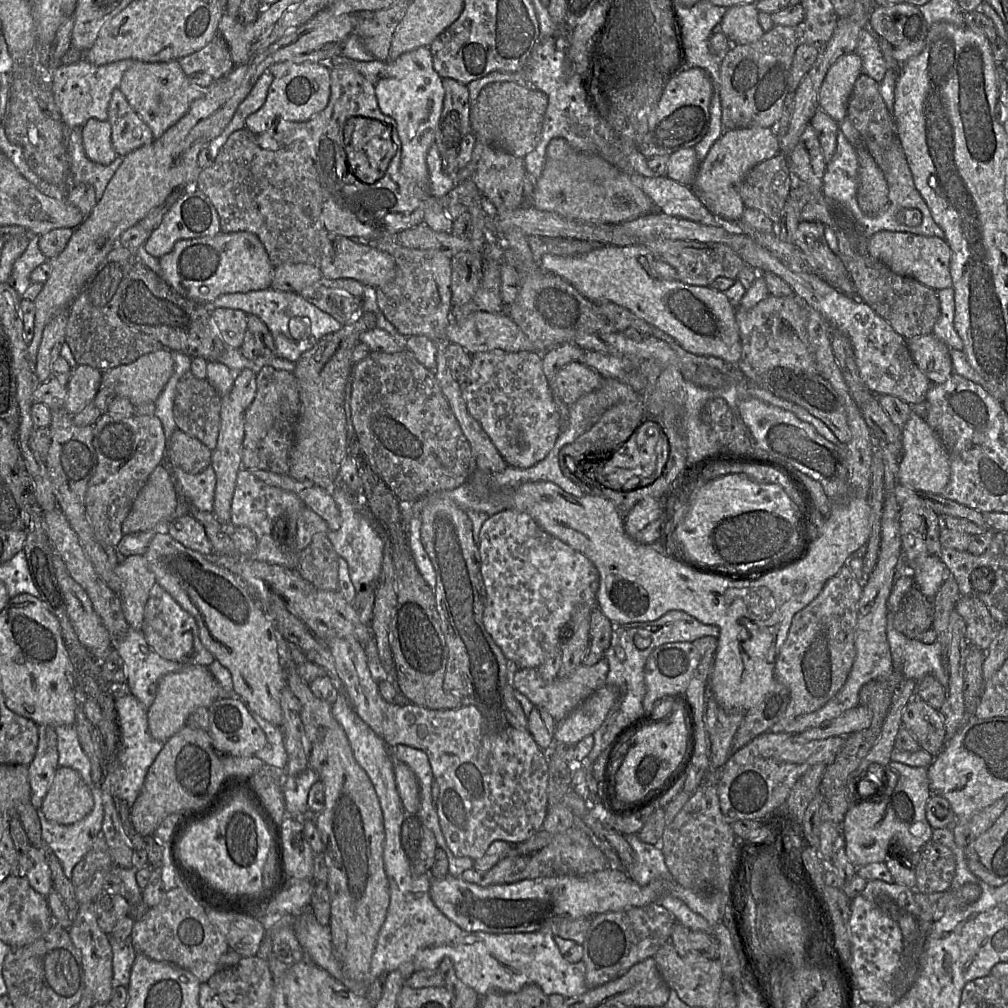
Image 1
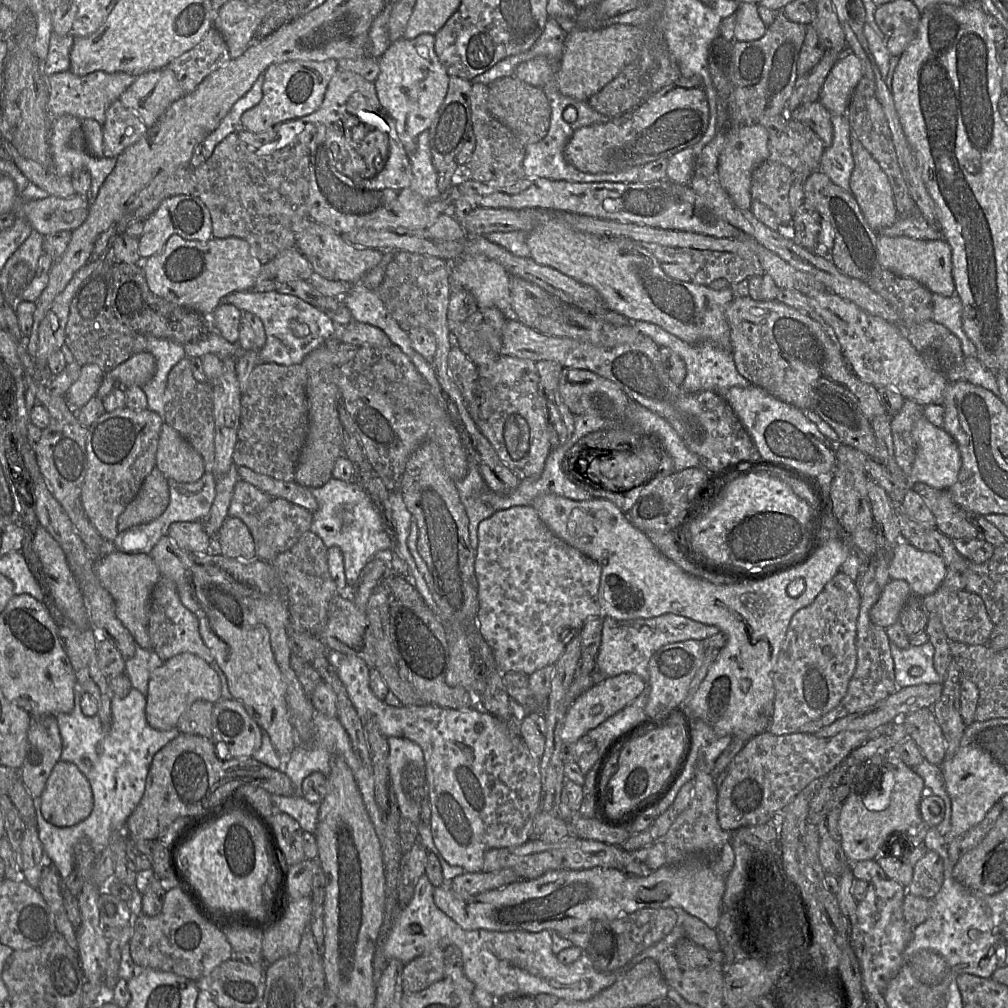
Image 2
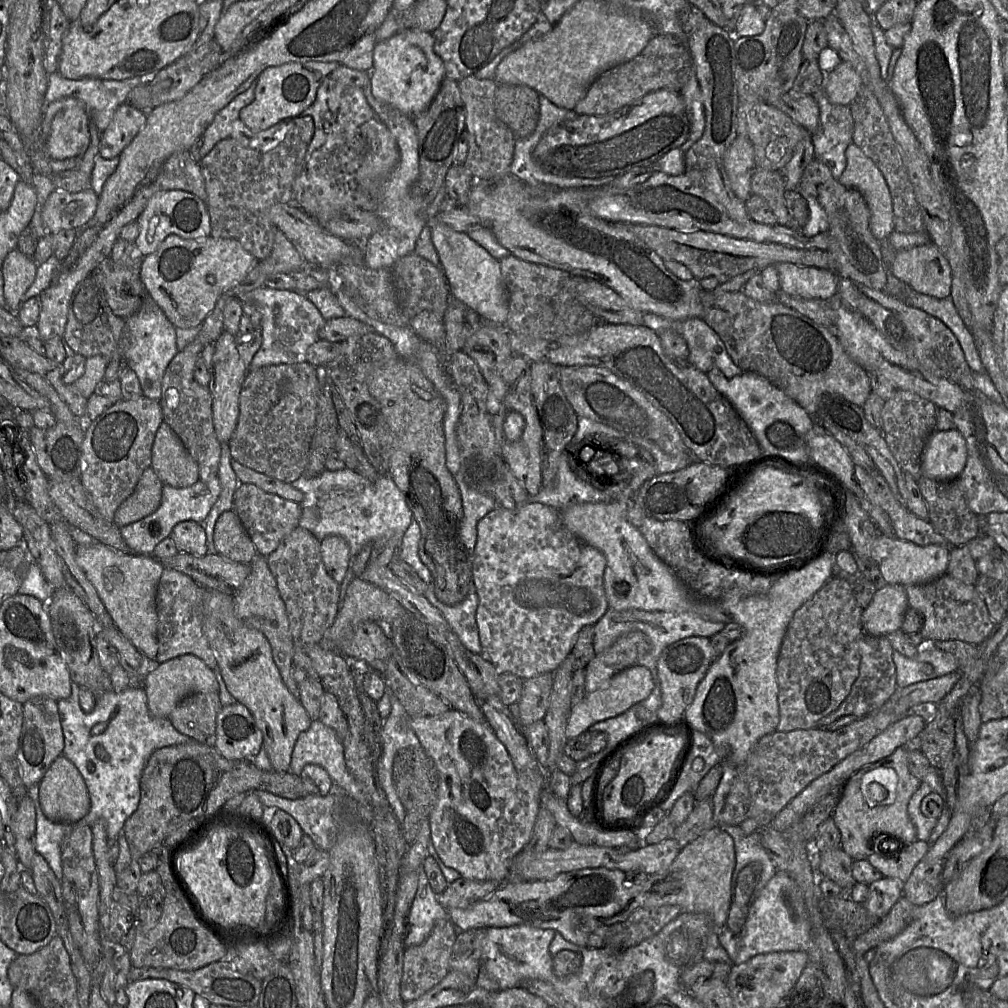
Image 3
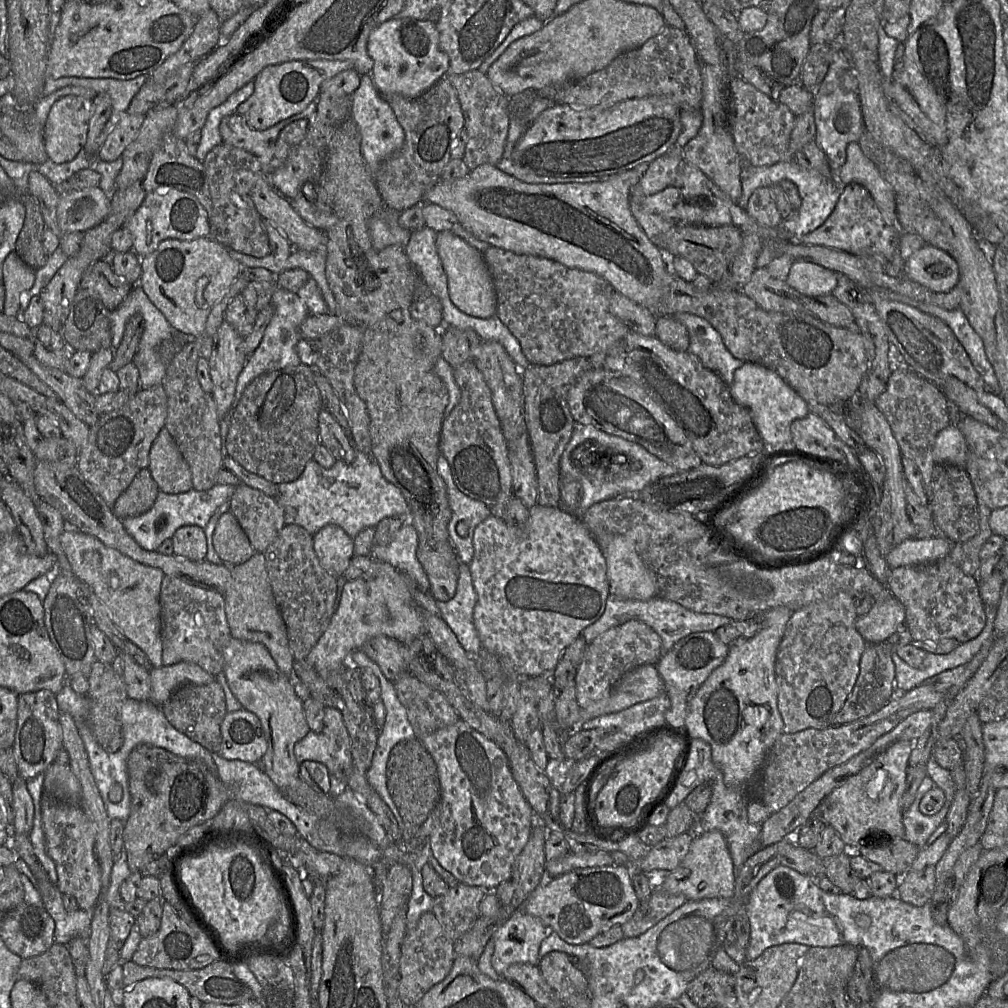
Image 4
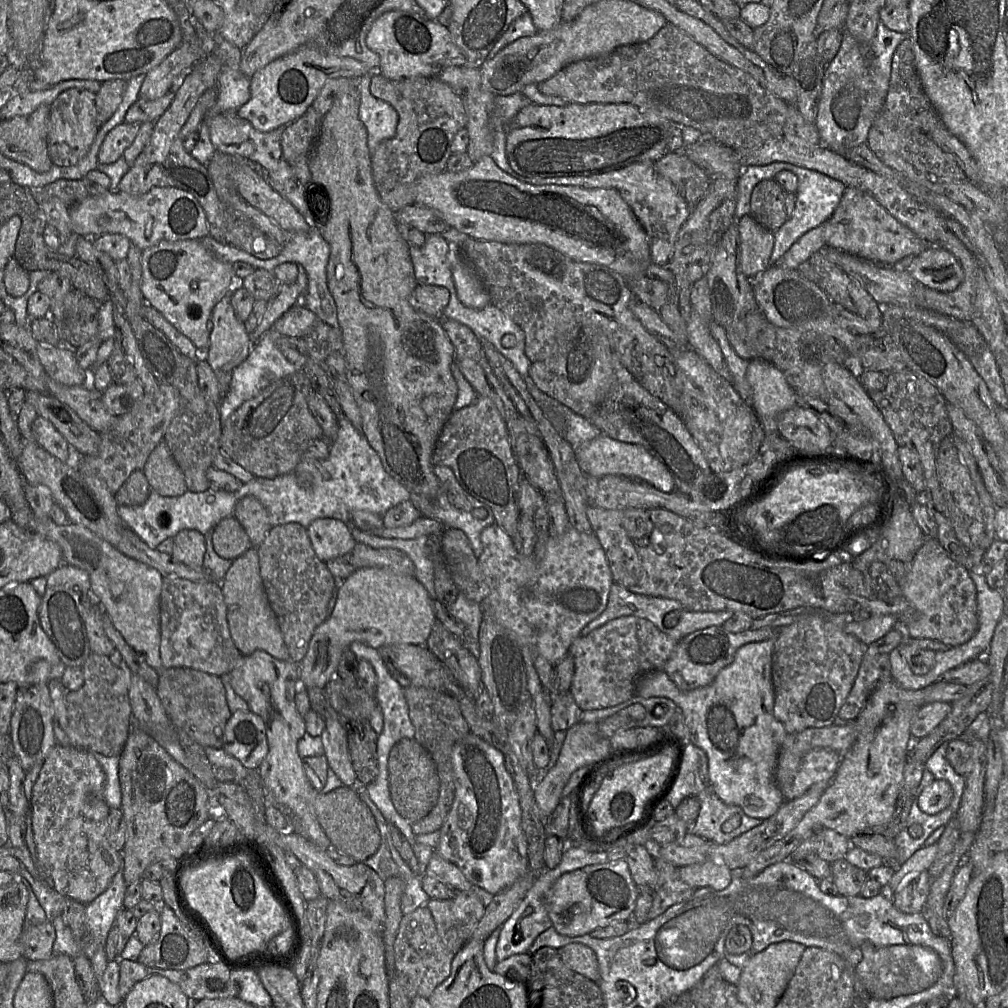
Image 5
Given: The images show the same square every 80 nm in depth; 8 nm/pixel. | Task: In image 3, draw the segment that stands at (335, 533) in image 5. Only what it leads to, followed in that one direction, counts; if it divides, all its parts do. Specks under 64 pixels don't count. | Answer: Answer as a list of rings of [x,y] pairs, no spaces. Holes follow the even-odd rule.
[[[329,535],[320,541],[321,555],[328,574],[340,584],[351,563],[349,545],[338,535]]]

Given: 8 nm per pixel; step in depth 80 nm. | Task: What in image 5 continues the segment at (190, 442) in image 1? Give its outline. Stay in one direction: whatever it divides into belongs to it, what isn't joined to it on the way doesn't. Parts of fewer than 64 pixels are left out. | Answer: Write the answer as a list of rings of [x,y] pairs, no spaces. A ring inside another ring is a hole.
[[[164,439],[151,452],[142,471],[151,489],[161,496],[181,496],[188,491],[184,473]]]

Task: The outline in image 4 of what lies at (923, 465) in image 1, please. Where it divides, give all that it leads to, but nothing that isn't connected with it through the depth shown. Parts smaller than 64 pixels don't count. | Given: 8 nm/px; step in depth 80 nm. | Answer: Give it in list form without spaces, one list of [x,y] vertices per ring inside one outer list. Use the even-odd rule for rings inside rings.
[[[949,425],[938,433],[933,447],[936,464],[952,464],[965,468],[967,457],[968,448],[957,426]]]

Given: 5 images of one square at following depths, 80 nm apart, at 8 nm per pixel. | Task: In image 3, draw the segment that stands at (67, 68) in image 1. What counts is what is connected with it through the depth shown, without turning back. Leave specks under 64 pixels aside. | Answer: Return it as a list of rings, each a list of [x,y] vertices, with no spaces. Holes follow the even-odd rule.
[[[58,72],[48,75],[48,89],[46,92],[46,103],[51,103],[65,97],[76,98],[86,104],[86,108],[91,112],[99,131],[103,132],[110,124],[116,109],[127,102],[128,95],[136,86],[153,81],[156,73],[149,73],[136,76],[125,80],[82,78],[68,79],[61,76]]]

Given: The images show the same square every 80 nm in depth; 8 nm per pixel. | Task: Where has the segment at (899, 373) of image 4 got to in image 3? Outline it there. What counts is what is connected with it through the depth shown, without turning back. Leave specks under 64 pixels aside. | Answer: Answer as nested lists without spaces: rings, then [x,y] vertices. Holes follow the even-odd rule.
[[[896,389],[893,396],[884,402],[881,417],[885,440],[904,471],[918,479],[921,472],[921,457],[929,436],[936,431],[938,408],[929,400],[909,391]]]

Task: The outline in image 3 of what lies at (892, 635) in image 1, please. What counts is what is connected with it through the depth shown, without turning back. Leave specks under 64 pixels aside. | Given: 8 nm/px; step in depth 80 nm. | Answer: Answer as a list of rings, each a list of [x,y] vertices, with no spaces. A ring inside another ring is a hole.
[[[925,640],[918,645],[918,652],[914,658],[908,658],[896,650],[893,651],[899,688],[959,671],[956,657],[952,653],[940,650],[936,642]]]

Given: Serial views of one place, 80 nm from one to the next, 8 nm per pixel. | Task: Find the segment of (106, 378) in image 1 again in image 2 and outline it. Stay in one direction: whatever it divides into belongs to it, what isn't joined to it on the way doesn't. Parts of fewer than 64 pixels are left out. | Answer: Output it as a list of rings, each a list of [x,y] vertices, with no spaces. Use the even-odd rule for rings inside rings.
[[[141,352],[132,355],[129,359],[119,364],[107,375],[116,378],[121,383],[121,388],[130,386],[143,387],[152,379],[156,372],[156,359],[149,352]]]

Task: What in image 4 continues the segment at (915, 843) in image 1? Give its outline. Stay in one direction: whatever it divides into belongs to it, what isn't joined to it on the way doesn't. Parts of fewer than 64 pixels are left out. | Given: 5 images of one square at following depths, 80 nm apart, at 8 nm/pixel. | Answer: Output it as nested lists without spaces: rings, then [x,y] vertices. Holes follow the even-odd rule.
[[[900,740],[889,746],[859,773],[834,789],[813,813],[820,814],[825,823],[839,833],[849,852],[859,852],[861,838],[868,838],[874,833],[877,835],[876,838],[889,834],[904,839],[901,798],[906,788],[908,763],[913,745],[913,741]]]

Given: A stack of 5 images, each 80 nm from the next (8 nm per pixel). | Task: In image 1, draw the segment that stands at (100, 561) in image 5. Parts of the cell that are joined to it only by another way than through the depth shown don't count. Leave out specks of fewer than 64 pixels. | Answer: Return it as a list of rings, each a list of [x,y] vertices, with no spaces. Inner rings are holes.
[[[143,555],[121,558],[115,572],[121,580],[118,595],[129,628],[142,631],[144,608],[150,590],[156,584],[155,574]]]

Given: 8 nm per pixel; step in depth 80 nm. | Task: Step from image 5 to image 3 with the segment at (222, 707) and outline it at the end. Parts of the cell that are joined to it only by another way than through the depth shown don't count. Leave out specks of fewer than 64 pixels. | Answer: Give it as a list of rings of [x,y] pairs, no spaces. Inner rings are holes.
[[[218,692],[193,693],[183,698],[167,718],[181,734],[213,747],[216,742],[216,716],[221,707]]]

